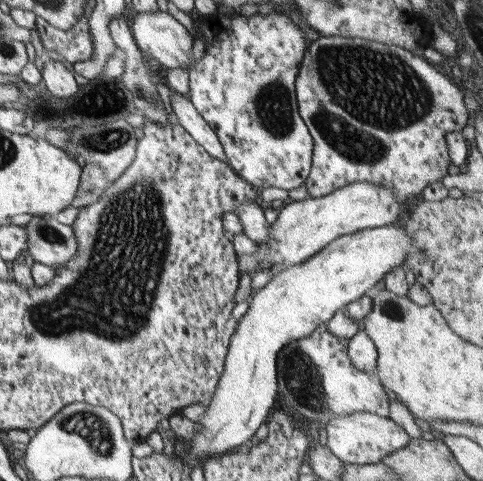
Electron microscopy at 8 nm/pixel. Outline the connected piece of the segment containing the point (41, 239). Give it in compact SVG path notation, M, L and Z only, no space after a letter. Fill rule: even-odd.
M33 215L28 226L28 251L35 262L55 268L64 265L78 253L73 228L61 224L54 216Z

